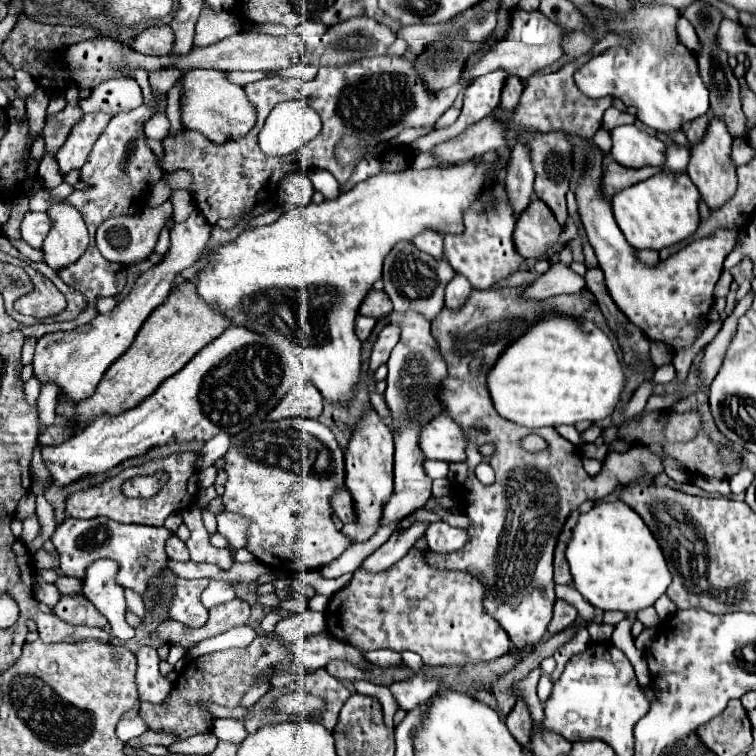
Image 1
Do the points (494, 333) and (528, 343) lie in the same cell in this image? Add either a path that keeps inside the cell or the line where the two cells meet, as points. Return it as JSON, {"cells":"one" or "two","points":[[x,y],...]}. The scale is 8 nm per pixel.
{"cells":"two","points":[[495,362],[498,360],[498,357],[501,355],[501,352],[511,342],[514,342],[520,335],[523,335],[523,332],[538,318]]}

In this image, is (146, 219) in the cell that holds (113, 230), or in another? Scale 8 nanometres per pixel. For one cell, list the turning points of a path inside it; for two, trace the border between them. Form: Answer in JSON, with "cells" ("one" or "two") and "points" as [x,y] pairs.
{"cells":"one","points":[[129,221]]}

